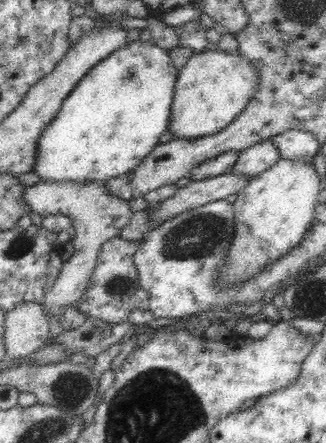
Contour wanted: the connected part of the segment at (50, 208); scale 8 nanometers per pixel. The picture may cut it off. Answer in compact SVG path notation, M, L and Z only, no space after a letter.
M39 181L32 186L25 187L22 193L24 204L28 204L28 211L41 217L58 214L69 215L74 221L73 227L76 230L76 236L72 240L74 251L63 263L54 285L40 303L42 310L44 310L44 316L48 319L53 316L59 321L59 315L64 308L76 305L80 297L84 295L90 276L96 269L97 257L102 244L117 237L130 222L133 212L128 201L110 196L104 185L105 182Z

